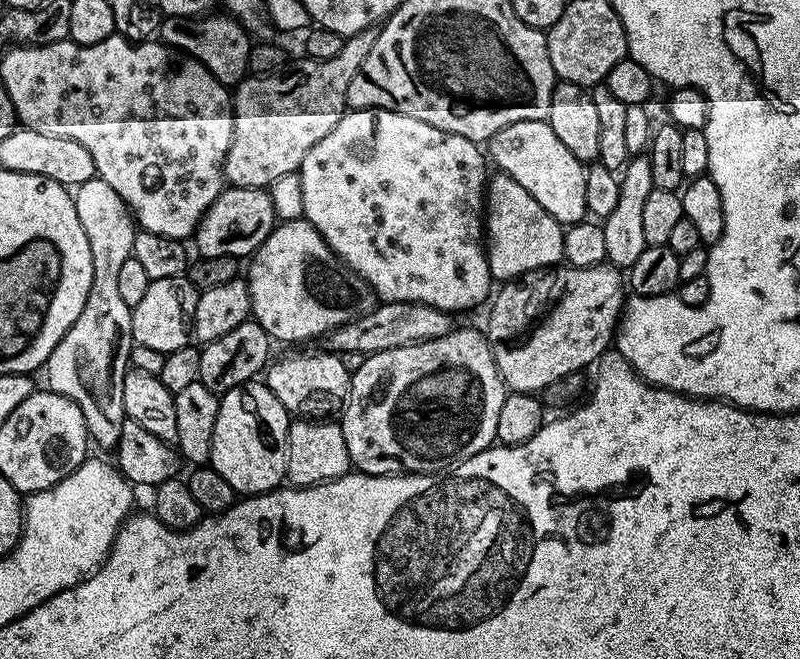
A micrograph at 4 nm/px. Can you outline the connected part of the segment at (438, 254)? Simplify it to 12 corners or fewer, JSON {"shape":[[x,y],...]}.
{"shape":[[348,110],[303,219],[381,301],[494,288],[481,145]]}

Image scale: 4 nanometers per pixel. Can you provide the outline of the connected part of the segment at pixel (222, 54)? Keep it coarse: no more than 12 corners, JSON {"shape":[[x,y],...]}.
{"shape":[[227,14],[167,17],[158,36],[225,86],[248,72],[249,33]]}

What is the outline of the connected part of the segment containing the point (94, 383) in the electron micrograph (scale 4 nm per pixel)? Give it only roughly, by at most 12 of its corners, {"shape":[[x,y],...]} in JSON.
{"shape":[[99,178],[75,189],[94,274],[54,346],[47,387],[114,450],[134,345],[118,270],[134,213]]}

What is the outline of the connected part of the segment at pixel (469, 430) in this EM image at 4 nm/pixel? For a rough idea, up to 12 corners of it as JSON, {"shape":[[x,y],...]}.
{"shape":[[488,337],[367,356],[338,420],[352,468],[440,474],[496,440]]}

